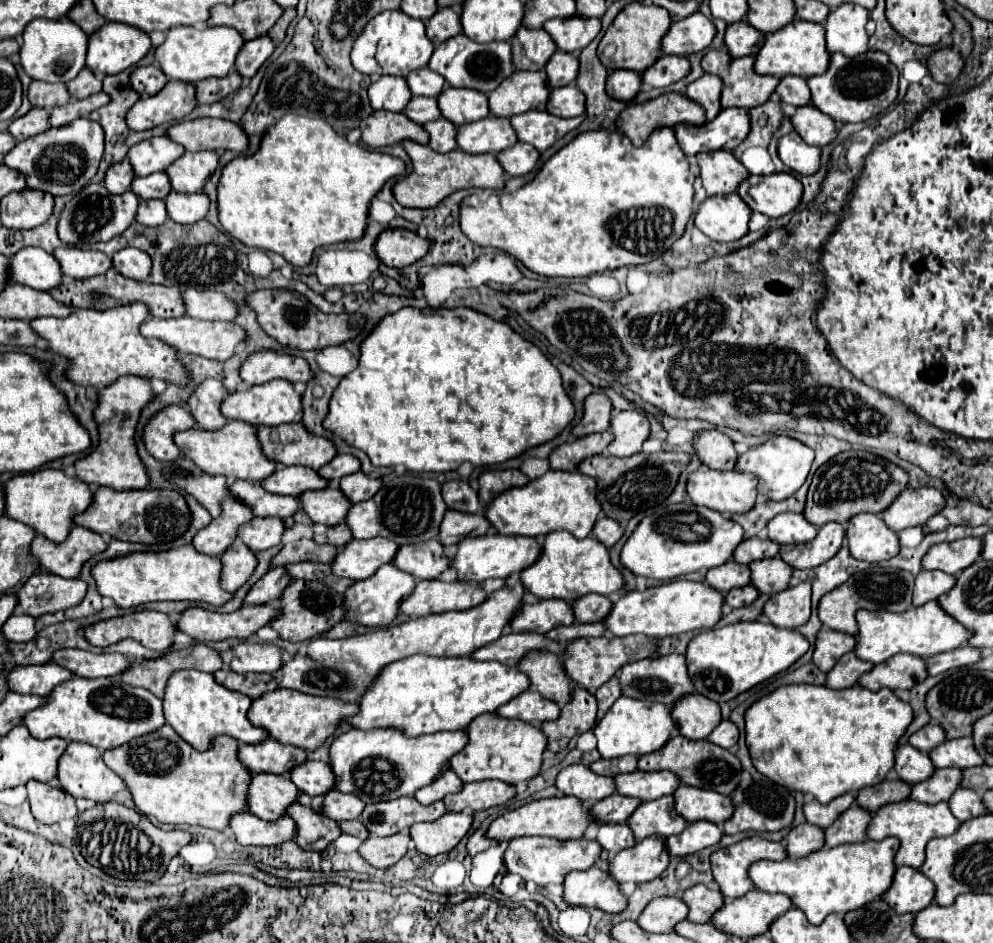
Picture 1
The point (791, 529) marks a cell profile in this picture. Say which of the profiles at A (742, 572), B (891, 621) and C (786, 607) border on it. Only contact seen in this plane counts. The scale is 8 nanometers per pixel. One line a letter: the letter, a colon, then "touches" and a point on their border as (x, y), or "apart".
A: apart
B: apart
C: apart

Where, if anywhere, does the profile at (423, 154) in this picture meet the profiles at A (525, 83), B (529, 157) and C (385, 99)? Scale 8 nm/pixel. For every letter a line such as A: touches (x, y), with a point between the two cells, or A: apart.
A: apart
B: touches (501, 165)
C: apart

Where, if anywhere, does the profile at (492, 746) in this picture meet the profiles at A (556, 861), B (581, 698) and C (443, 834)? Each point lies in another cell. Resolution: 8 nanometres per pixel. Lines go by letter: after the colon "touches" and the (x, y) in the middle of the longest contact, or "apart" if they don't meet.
A: apart
B: touches (544, 735)
C: apart

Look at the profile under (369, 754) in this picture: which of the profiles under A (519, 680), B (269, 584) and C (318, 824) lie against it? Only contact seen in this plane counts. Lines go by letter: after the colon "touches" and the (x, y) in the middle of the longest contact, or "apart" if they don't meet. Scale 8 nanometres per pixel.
A: touches (407, 735)
B: apart
C: apart

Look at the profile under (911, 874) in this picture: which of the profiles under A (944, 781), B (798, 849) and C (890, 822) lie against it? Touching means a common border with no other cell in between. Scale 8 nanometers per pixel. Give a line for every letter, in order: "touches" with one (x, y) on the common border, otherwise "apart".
A: apart
B: apart
C: touches (909, 866)

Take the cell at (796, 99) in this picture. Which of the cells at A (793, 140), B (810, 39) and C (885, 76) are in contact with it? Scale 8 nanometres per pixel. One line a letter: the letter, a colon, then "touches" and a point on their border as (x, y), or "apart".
A: apart
B: touches (795, 75)
C: touches (809, 90)

